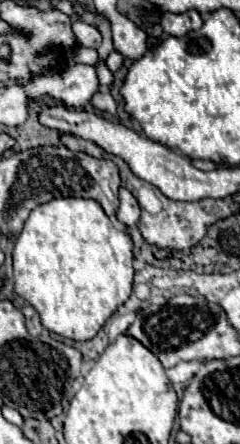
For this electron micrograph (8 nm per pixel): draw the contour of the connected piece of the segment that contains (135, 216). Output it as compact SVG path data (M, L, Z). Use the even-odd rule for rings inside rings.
M121 187L119 189L119 201L121 201L121 205L119 205L119 211L117 211L117 219L121 223L125 223L127 227L137 225L139 223L139 215L141 215L141 207L139 207L135 195L129 189Z

